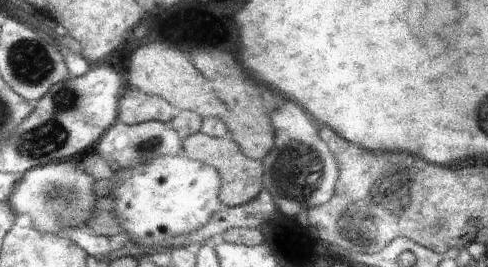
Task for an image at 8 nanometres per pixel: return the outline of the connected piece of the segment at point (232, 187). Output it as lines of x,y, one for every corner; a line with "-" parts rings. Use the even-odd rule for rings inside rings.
197,132
193,136
186,136
182,139
180,152
191,159
202,160
217,169
221,179
219,196
223,205
239,206
239,204
245,204
253,200
261,192
261,184
263,184
261,182
261,176
263,176
261,162
243,156
240,146
237,146
233,139
211,138
211,136
205,136
205,134

